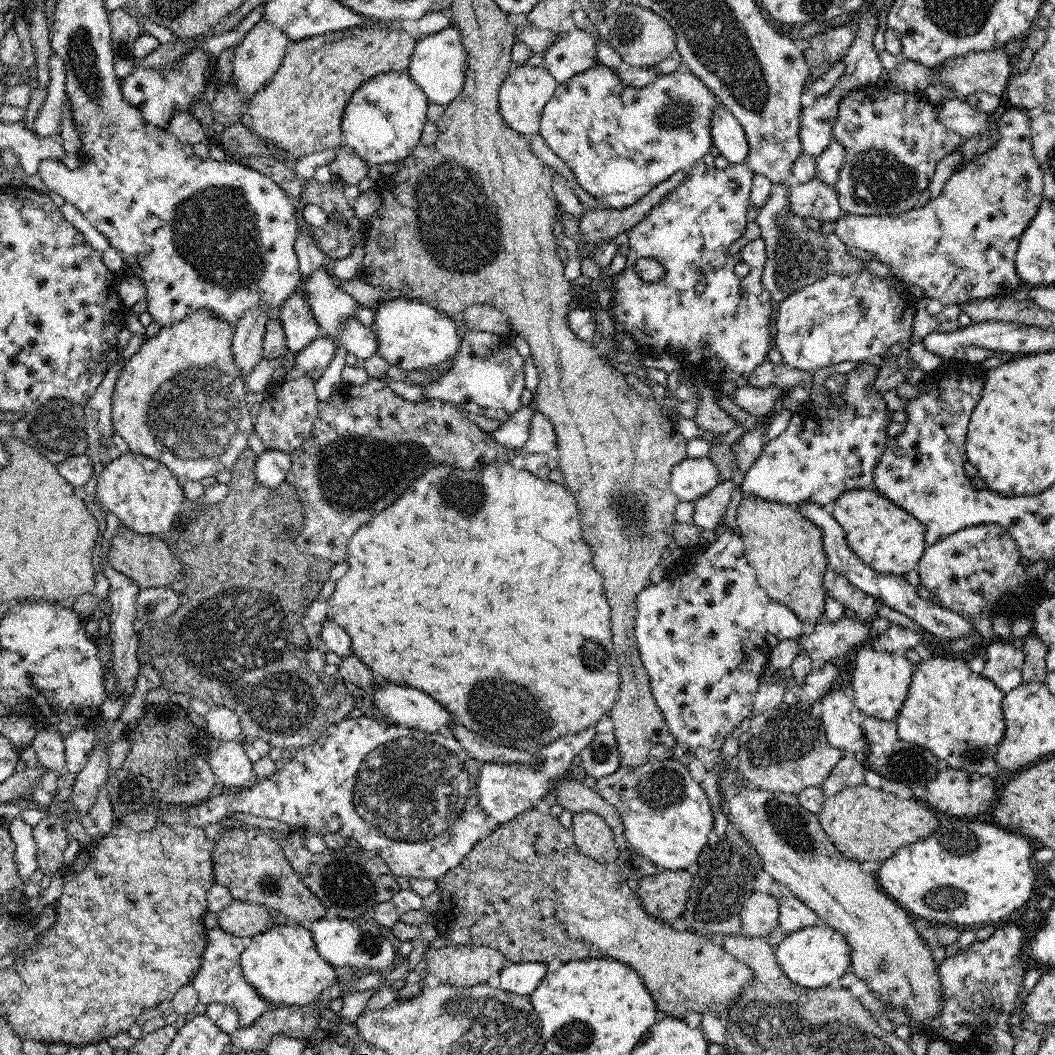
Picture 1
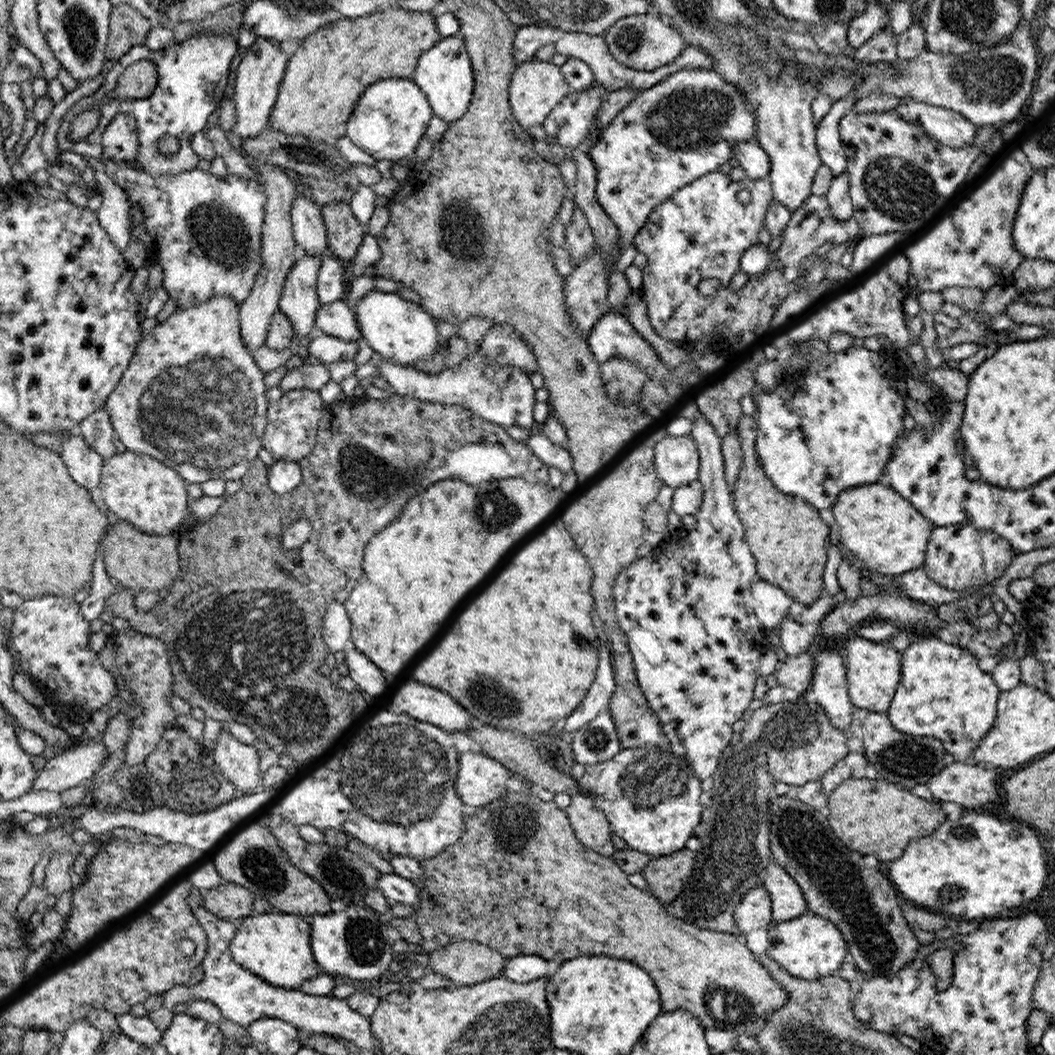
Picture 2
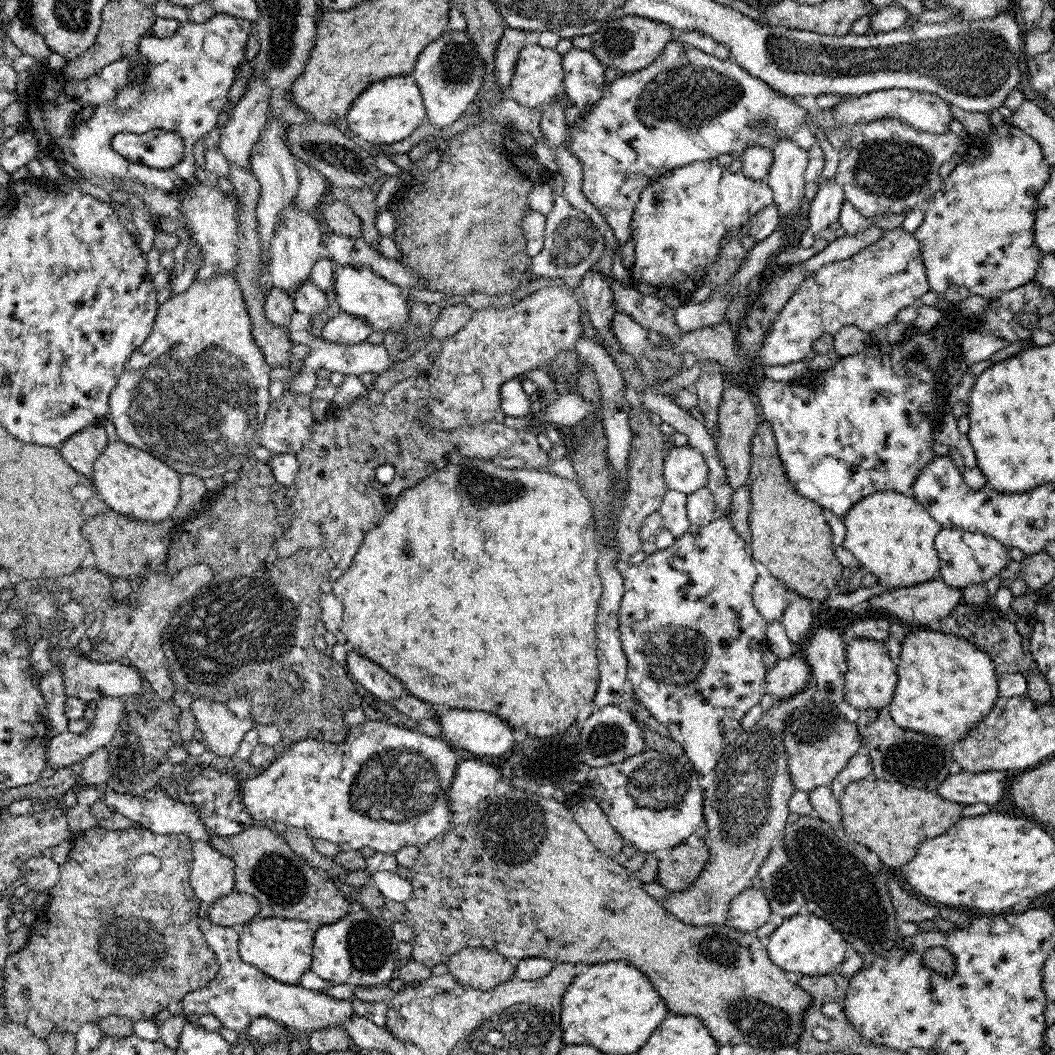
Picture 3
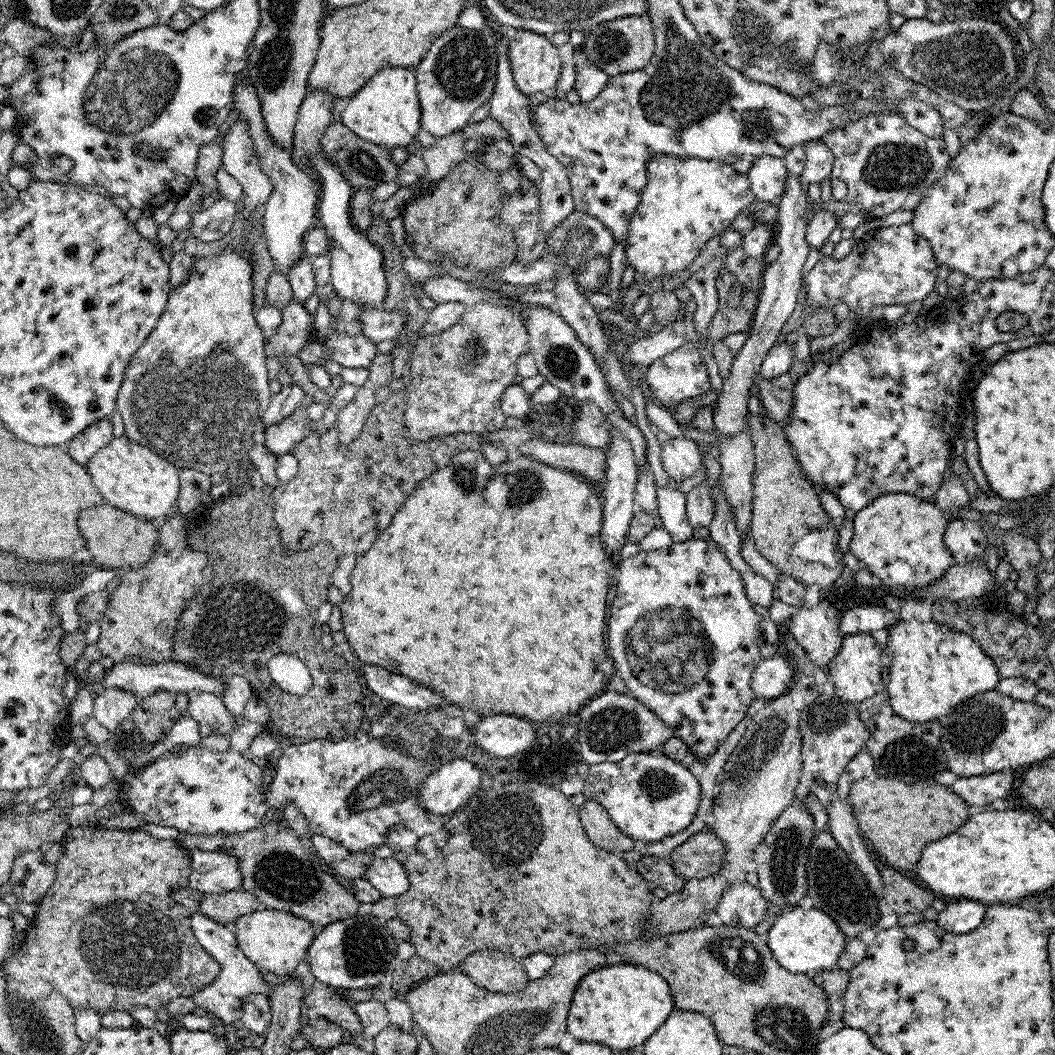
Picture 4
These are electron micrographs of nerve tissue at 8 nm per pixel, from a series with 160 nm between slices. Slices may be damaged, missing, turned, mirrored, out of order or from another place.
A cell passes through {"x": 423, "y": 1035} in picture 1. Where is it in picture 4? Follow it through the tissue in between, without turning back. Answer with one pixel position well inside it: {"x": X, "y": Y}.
{"x": 477, "y": 1028}

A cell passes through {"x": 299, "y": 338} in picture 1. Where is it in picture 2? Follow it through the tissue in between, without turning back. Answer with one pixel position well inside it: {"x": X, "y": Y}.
{"x": 299, "y": 302}

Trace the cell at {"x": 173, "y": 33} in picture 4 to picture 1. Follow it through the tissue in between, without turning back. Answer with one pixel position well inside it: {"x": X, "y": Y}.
{"x": 158, "y": 94}

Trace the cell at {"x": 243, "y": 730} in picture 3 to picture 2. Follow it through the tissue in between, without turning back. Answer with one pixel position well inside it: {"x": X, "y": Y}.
{"x": 241, "y": 764}

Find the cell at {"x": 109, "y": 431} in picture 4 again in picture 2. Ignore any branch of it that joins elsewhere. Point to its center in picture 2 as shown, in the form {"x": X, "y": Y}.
{"x": 86, "y": 466}

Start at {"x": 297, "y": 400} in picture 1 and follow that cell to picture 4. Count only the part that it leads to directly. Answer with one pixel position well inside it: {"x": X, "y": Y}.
{"x": 281, "y": 439}

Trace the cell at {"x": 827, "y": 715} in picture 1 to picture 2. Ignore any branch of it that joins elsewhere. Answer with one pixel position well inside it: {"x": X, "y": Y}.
{"x": 830, "y": 683}

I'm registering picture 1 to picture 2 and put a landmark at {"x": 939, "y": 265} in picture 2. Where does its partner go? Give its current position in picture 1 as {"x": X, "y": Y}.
{"x": 951, "y": 279}

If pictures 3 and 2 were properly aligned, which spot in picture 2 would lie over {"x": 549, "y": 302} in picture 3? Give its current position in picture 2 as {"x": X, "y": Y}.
{"x": 559, "y": 313}

